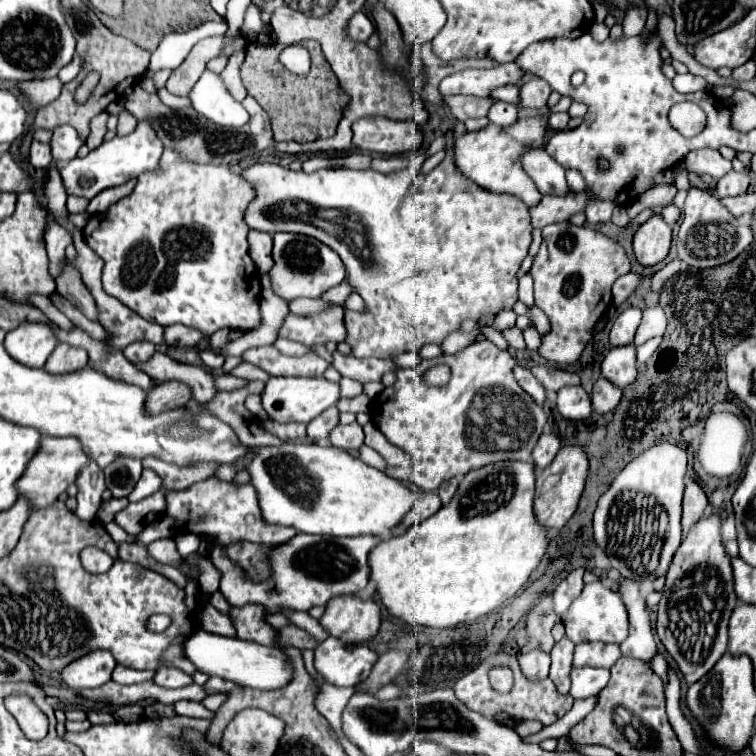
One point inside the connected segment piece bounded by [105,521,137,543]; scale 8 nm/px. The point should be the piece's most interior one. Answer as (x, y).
(117, 533)

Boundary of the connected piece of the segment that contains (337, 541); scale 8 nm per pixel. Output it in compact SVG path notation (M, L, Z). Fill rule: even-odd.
M297 533L289 543L283 543L279 549L275 549L271 553L271 569L273 575L263 581L263 583L253 583L249 579L245 579L241 567L237 567L235 563L231 563L229 559L225 559L221 555L221 547L215 547L211 551L211 559L215 563L215 567L223 573L221 579L221 593L225 595L225 599L231 605L247 605L247 603L255 603L255 605L263 605L267 615L275 615L281 613L283 609L289 611L309 611L311 607L319 605L325 607L333 597L337 595L357 595L361 589L365 589L367 585L367 555L369 551L379 543L379 537L373 535L357 535L357 537L331 537L331 535L307 535L307 533Z

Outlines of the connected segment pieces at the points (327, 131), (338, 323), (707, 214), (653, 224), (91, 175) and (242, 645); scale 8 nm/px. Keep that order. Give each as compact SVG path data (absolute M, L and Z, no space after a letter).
M257 43L257 49L249 47L247 49L247 59L243 61L245 69L249 69L247 73L243 71L241 73L241 81L247 89L247 93L269 113L271 117L271 125L273 125L273 133L275 133L275 139L277 141L297 141L297 143L305 143L305 141L315 141L315 139L321 139L321 137L331 137L335 133L335 127L341 119L341 111L343 107L349 103L349 97L345 95L345 91L339 87L339 81L335 77L335 73L331 71L329 63L325 63L325 57L321 53L321 49L311 49L311 55L313 55L313 61L311 61L311 73L309 75L295 75L291 71L287 71L279 59L277 59L279 51L275 45L263 45L259 47Z
M331 305L313 315L287 315L277 335L305 345L325 345L329 341L341 343L345 339L343 307Z
M689 189L685 209L683 209L683 221L677 235L677 253L679 259L697 271L707 271L719 265L725 265L733 259L737 259L753 241L751 229L739 225L739 221L721 207L719 199L707 191L701 189Z
M661 215L649 217L637 231L633 239L633 251L637 261L643 267L651 267L661 263L671 249L673 241L673 227L663 221Z
M143 119L137 123L133 133L101 143L87 157L71 159L65 167L61 167L59 173L61 173L67 195L93 199L103 189L123 185L125 181L129 181L129 177L139 177L141 171L149 171L149 169L157 167L161 153L163 153L163 147L161 147L157 133L153 131L151 123L147 119Z
M195 629L183 643L185 657L197 667L197 671L207 675L217 675L221 679L233 681L237 685L247 685L255 689L279 689L291 681L291 663L283 651L259 645L255 641L243 641L239 637L213 635L203 629Z

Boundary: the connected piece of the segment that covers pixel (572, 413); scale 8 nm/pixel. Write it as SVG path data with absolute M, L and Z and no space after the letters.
M563 387L557 393L557 409L565 419L587 419L593 413L593 407L589 403L589 395L583 387Z

